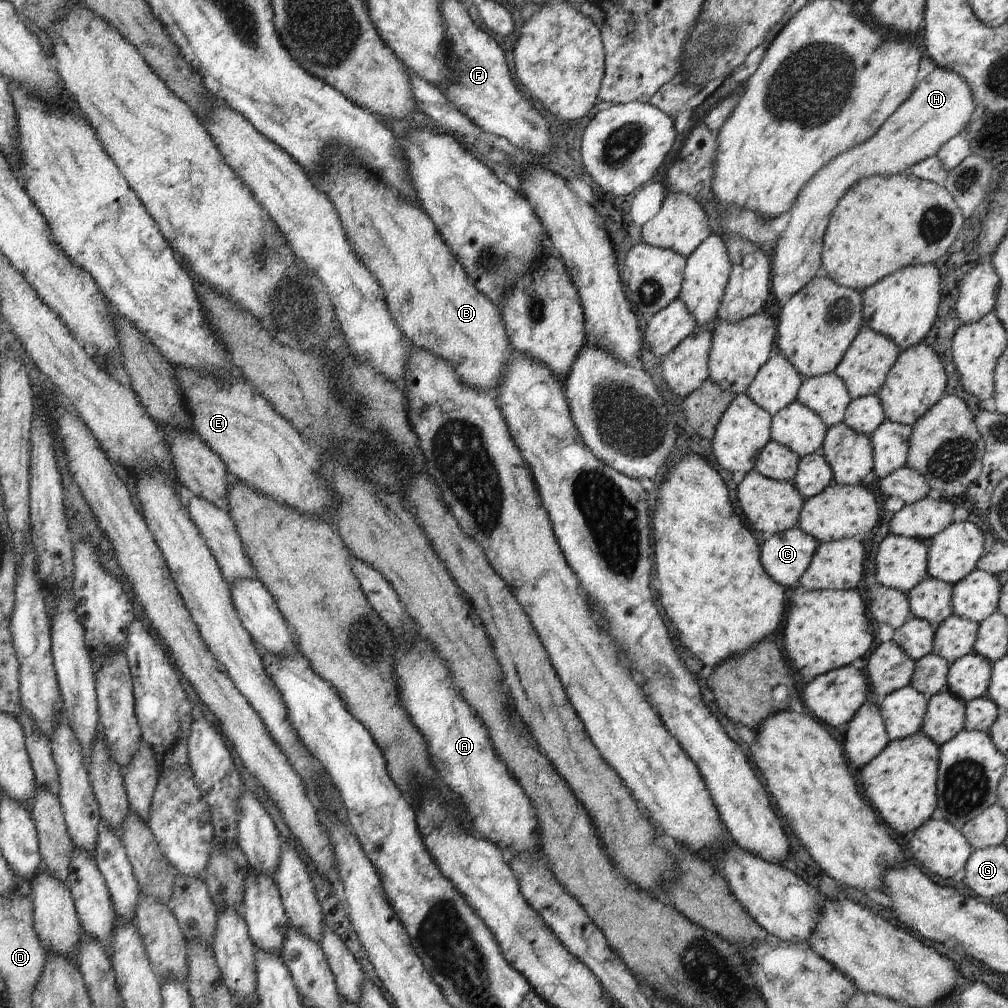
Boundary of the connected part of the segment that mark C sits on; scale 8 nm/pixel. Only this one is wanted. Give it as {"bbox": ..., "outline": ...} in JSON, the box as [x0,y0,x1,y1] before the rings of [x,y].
{"bbox":[760,527,819,591],"outline":[[[800,527],[779,532],[760,547],[760,560],[768,576],[792,591],[806,572],[819,543]]]}

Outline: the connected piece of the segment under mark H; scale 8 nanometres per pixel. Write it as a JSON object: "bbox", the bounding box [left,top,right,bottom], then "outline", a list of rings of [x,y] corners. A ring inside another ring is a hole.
{"bbox":[771,66,975,301],"outline":[[[933,66],[930,73],[921,80],[918,88],[888,117],[880,130],[872,138],[856,145],[854,148],[840,153],[824,168],[821,168],[799,192],[795,203],[790,209],[790,221],[784,231],[779,234],[774,250],[774,262],[771,268],[771,291],[778,300],[784,301],[800,292],[814,277],[822,272],[821,252],[823,236],[832,216],[832,211],[842,195],[854,184],[863,178],[874,175],[892,176],[904,173],[907,168],[914,166],[924,159],[933,157],[951,138],[969,125],[970,114],[975,107],[975,100],[968,83],[954,71]]]}

